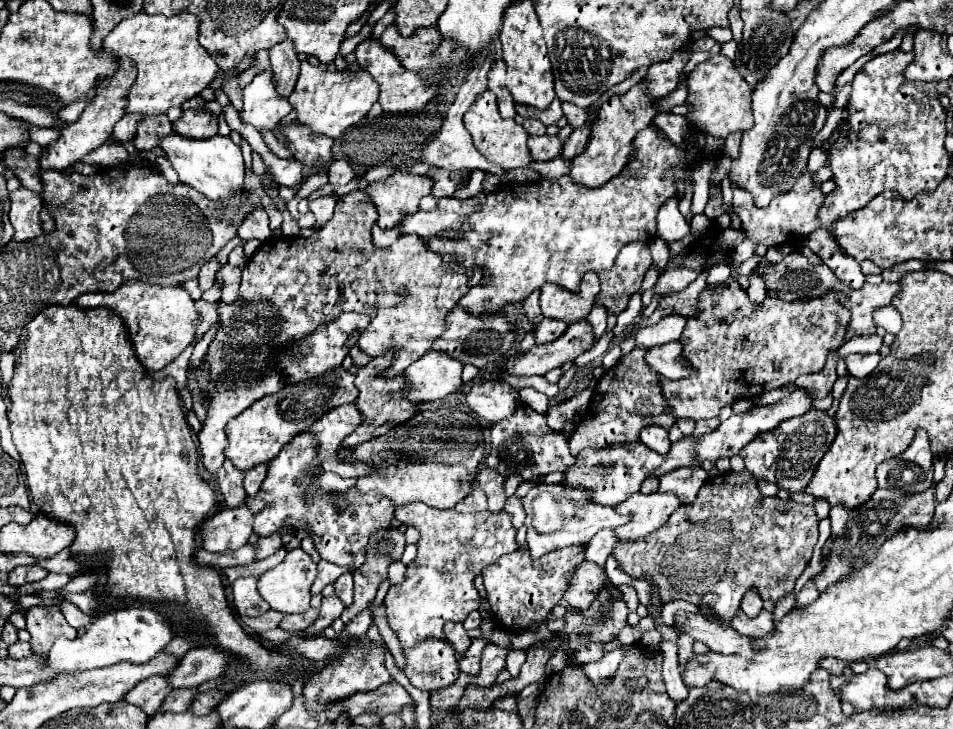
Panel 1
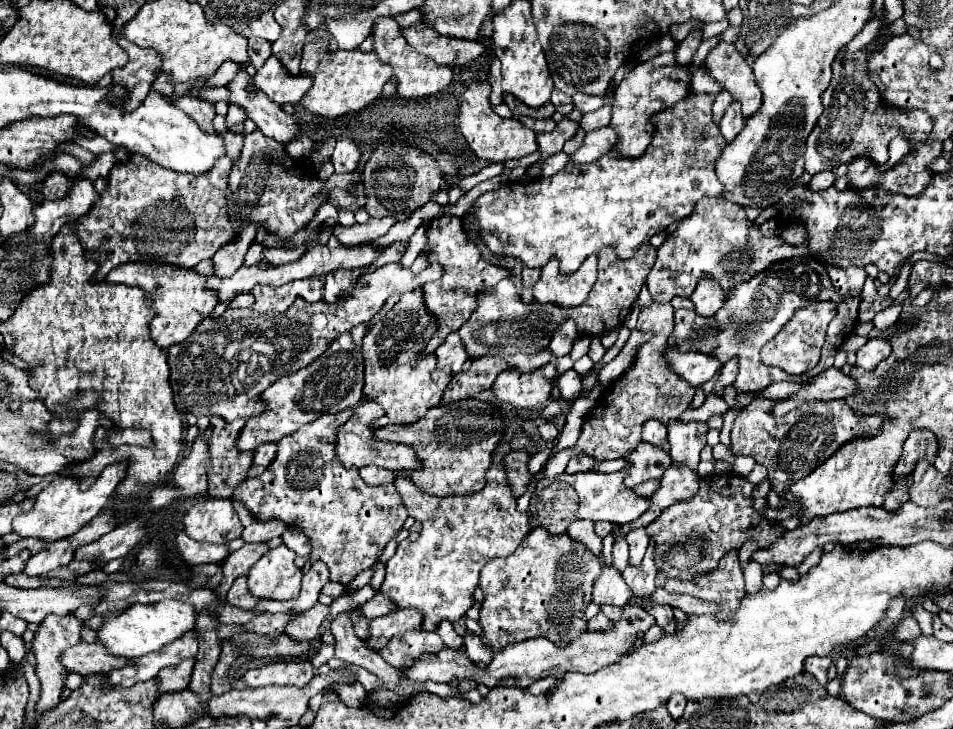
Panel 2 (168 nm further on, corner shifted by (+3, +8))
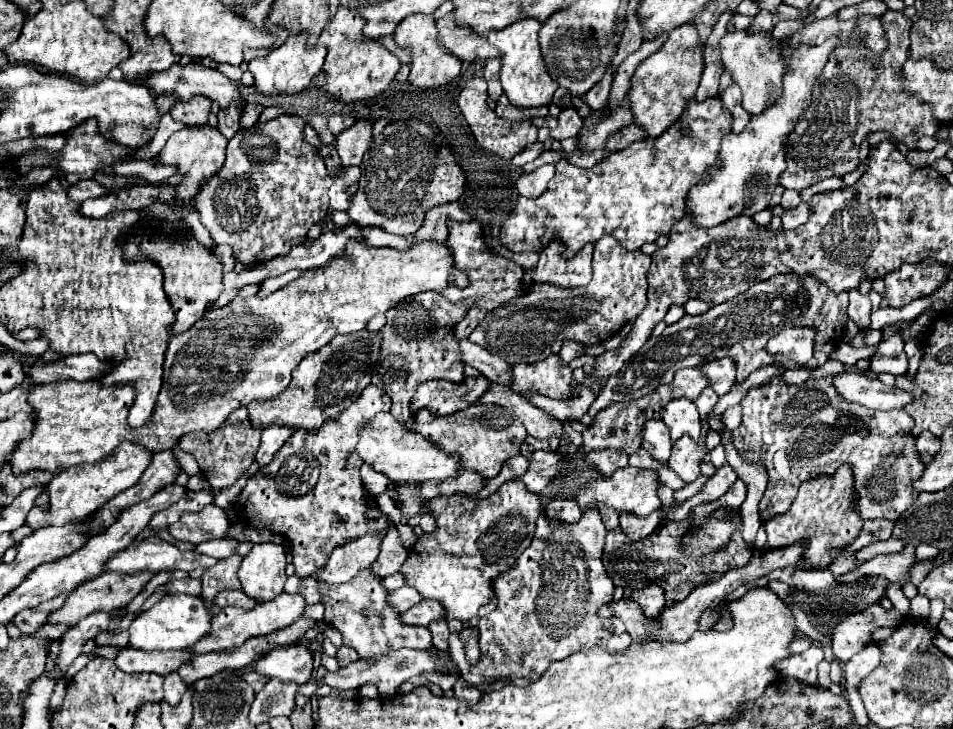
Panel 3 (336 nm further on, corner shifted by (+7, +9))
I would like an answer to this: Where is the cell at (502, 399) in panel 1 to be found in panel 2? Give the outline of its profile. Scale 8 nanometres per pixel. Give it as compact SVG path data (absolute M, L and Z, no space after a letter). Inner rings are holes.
M551 360L549 364L533 370L505 370L497 376L493 384L493 394L501 402L511 402L517 408L541 408L553 390L553 382L557 380L557 364Z

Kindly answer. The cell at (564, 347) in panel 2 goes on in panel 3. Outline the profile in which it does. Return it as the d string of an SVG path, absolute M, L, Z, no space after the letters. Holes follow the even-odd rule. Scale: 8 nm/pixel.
M567 341L565 345L561 345L561 351L559 351L559 357L569 363L573 357L579 357L585 353L585 347L581 347L579 343L573 343L573 341Z

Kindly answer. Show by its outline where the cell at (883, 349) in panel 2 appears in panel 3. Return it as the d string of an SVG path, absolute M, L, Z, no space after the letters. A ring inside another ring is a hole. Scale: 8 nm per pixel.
M899 335L877 345L875 355L869 359L869 369L875 373L903 375L907 371L907 355L903 351L903 339Z

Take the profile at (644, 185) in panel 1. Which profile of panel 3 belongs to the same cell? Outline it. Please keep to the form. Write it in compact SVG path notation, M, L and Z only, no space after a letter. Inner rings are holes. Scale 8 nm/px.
M709 97L703 103L697 99L687 99L681 119L677 119L677 123L673 123L657 139L635 141L627 149L601 159L589 169L577 167L569 159L561 159L557 163L555 177L541 197L527 199L519 195L513 201L513 207L503 217L503 227L499 233L501 245L513 253L541 253L551 239L561 239L565 245L563 257L571 259L585 243L595 243L603 235L613 235L629 251L641 249L643 243L653 243L659 235L669 233L673 223L685 217L685 195L701 179L703 171L717 161L723 133L731 131L731 123L733 119L729 109L723 107L719 97Z

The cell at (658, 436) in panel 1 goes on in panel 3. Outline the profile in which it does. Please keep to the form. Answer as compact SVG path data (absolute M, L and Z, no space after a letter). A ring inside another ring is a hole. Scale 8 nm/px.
M649 419L649 423L645 423L645 435L643 435L641 447L647 449L649 455L661 465L667 463L671 453L671 439L669 439L669 429L665 427L663 421Z

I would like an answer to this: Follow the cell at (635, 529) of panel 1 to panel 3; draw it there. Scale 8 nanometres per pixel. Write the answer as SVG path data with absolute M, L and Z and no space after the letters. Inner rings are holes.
M681 437L677 443L673 443L671 457L667 465L685 481L693 483L699 477L699 463L705 457L705 445L695 443L691 437Z

